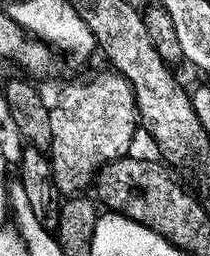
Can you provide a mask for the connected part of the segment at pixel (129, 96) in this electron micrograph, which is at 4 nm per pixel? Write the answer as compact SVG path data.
M114 69L104 75L71 83L50 104L49 133L51 145L49 158L53 181L60 196L70 197L86 192L94 184L95 174L112 159L122 159L128 154L135 139L135 94L125 77Z

